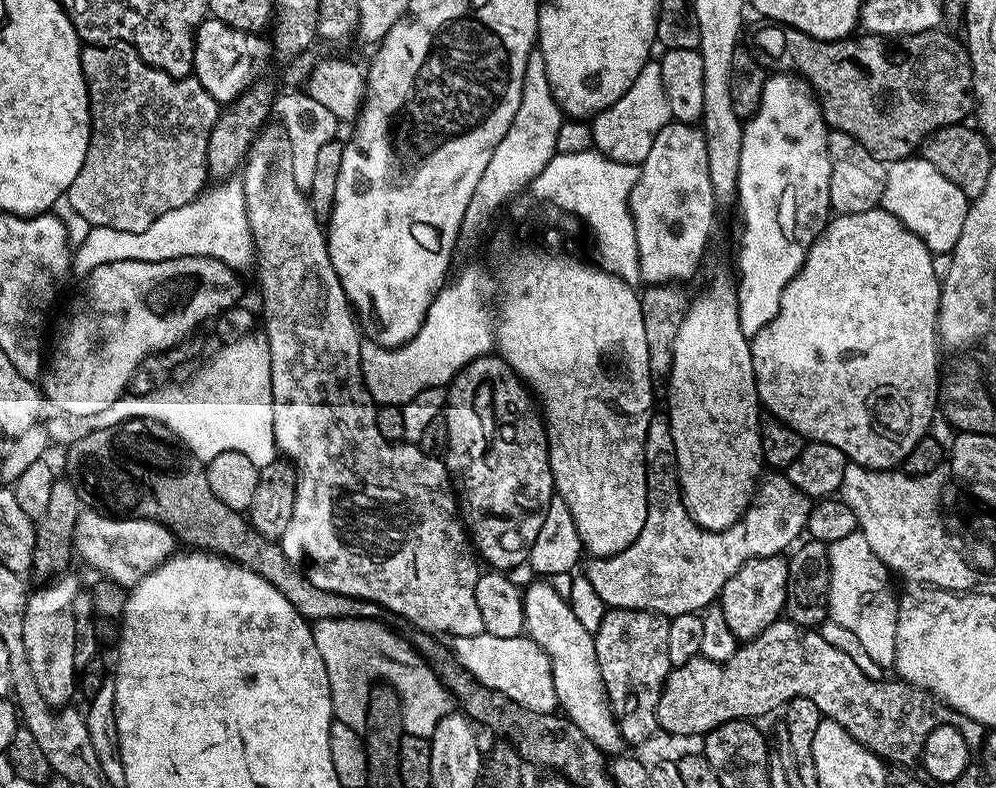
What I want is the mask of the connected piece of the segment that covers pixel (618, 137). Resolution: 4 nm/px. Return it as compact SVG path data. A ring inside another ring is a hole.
M649 62L634 78L630 90L618 98L606 110L597 112L591 117L592 142L595 151L609 156L614 162L641 165L646 154L650 154L650 146L654 146L654 138L658 138L658 130L672 120L670 102L666 102L666 90L662 86L662 72L659 63Z

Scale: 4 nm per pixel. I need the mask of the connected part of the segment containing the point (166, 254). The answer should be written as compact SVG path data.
M228 178L217 184L220 184L217 188L209 187L186 206L162 214L162 218L158 218L145 232L89 227L84 241L75 245L73 273L83 278L98 266L119 260L162 262L183 256L209 256L237 270L253 267L256 244L252 241L250 224L246 218L244 185L236 178Z

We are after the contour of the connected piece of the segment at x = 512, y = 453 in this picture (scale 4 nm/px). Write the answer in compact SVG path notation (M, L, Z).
M489 354L480 356L477 360L472 360L465 366L459 374L453 378L450 387L447 389L448 403L446 411L443 413L444 421L448 427L448 447L454 448L454 452L462 452L464 456L468 454L468 458L480 462L490 462L490 472L482 474L482 478L478 478L476 484L472 484L472 494L468 492L466 496L456 494L457 501L460 505L460 514L464 522L465 528L468 529L469 537L479 555L489 560L491 567L496 570L510 570L508 568L516 568L519 564L523 565L528 558L528 552L532 549L534 538L538 538L538 530L542 526L542 522L546 519L546 510L550 506L550 502L554 498L554 485L552 483L552 471L550 470L550 454L548 453L548 429L542 419L541 409L538 407L537 401L534 399L533 393L527 384L517 376L506 361L500 359L499 355Z

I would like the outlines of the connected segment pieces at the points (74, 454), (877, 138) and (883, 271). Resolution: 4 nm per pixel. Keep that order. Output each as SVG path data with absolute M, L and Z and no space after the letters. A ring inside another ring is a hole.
M139 418L125 419L125 424L112 424L109 428L96 428L93 432L84 432L79 438L67 445L68 473L67 479L75 486L81 501L93 509L103 509L105 513L116 518L150 519L162 523L169 528L177 541L186 543L196 550L219 554L244 564L254 574L266 578L290 606L298 610L309 622L325 620L326 618L362 618L363 620L380 620L382 610L374 602L359 600L346 594L334 594L334 590L322 590L306 578L306 574L282 550L275 540L267 540L253 529L241 513L236 512L226 502L218 502L214 498L214 490L210 490L208 470L205 461L185 448L180 439L173 436L171 430L156 420L141 420Z
M772 26L768 36L764 32L756 32L752 36L752 44L755 55L765 60L772 67L771 71L776 74L795 74L803 80L805 85L810 86L814 93L825 124L829 129L845 132L848 136L853 136L866 151L872 156L877 156L883 162L893 160L907 160L913 155L912 152L921 147L924 141L940 128L945 128L951 124L961 123L965 119L964 115L971 113L974 108L972 98L972 67L968 57L967 47L960 44L952 36L947 36L941 30L930 32L919 32L907 37L900 49L893 49L881 37L871 34L856 34L851 38L842 40L815 40L813 36L807 36L804 32L799 32L797 28L787 26ZM884 54L886 58L893 56L894 68L888 66L886 74L886 84L884 84ZM874 84L884 84L890 88L890 96L874 98L874 106L878 116L870 118L872 110L872 94L870 86Z
M879 206L858 214L833 215L824 225L824 231L807 245L800 272L782 290L780 309L774 319L762 330L758 330L756 336L751 337L752 365L761 405L776 419L804 437L805 441L838 446L838 450L842 450L842 454L847 456L851 463L864 470L873 474L884 474L887 468L899 469L910 450L914 450L914 446L918 446L918 442L929 435L932 411L935 408L937 411L938 408L938 385L941 380L936 373L936 319L940 313L942 280L938 275L938 268L936 272L935 266L932 265L932 260L934 256L928 247Z

